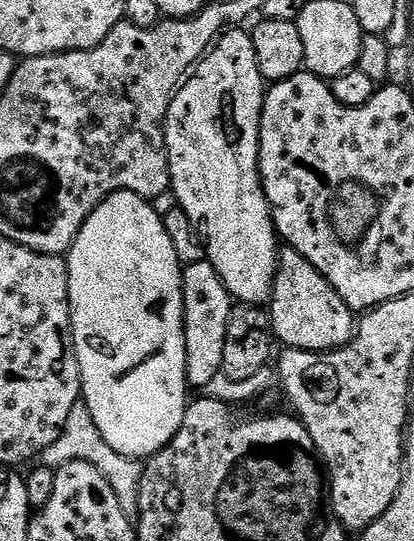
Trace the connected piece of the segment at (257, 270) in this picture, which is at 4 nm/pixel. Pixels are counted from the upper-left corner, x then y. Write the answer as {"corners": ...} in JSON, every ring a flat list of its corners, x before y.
{"corners":[[227,30,215,41,207,55,195,65,193,71,183,81,182,88,180,88,169,106,167,125,165,126,165,142,167,143,167,157,169,158,169,170,171,171,170,189,175,192,179,207,185,210,185,214,189,214,189,218,198,228,205,245,205,258,211,263,213,270,217,270,217,274,221,278,225,290,231,295,232,301,256,306,266,305,271,299,271,286,275,282,275,271,279,265,281,248,281,241,275,231,275,224,271,220,271,207,263,189,263,179,259,173,259,127,261,126,264,95,265,81,261,70,257,66,257,50,253,50,251,32,247,30]]}

